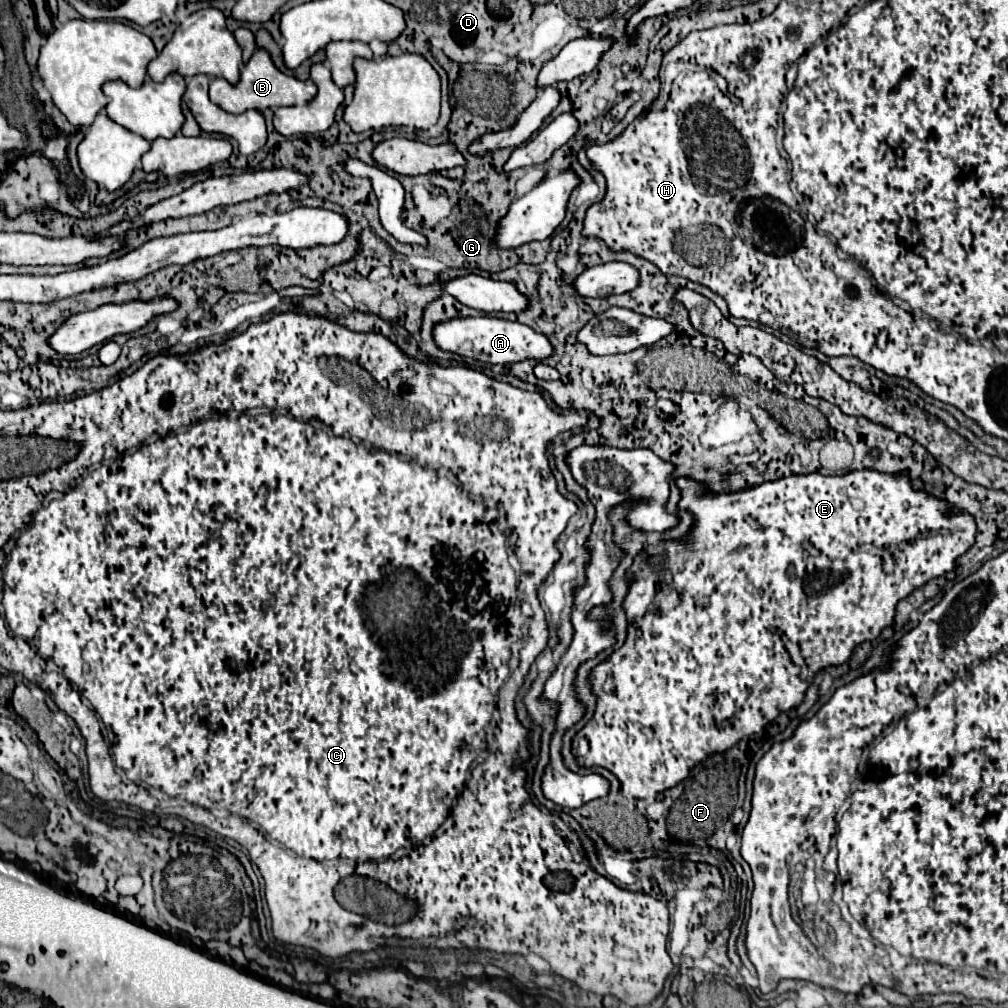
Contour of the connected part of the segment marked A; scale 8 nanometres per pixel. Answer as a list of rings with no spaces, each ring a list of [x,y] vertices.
[[[468,316],[468,318],[452,318],[444,322],[436,322],[432,334],[440,350],[468,356],[484,364],[512,364],[526,358],[542,360],[552,354],[552,346],[544,334],[538,334],[520,322],[510,322],[492,316],[478,316],[478,318]]]

